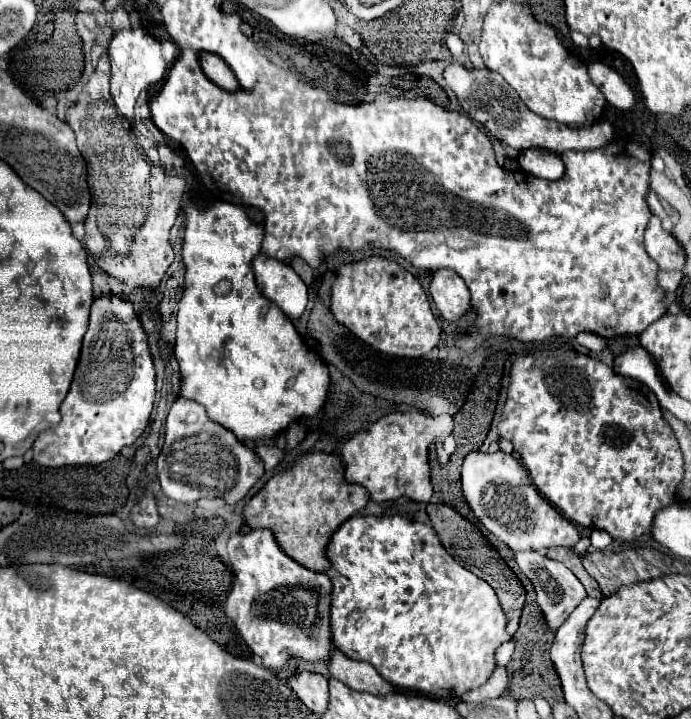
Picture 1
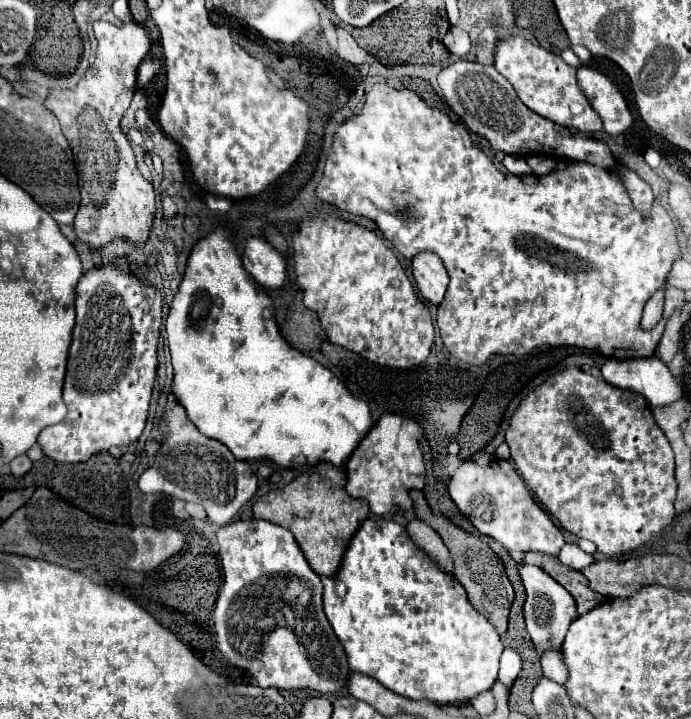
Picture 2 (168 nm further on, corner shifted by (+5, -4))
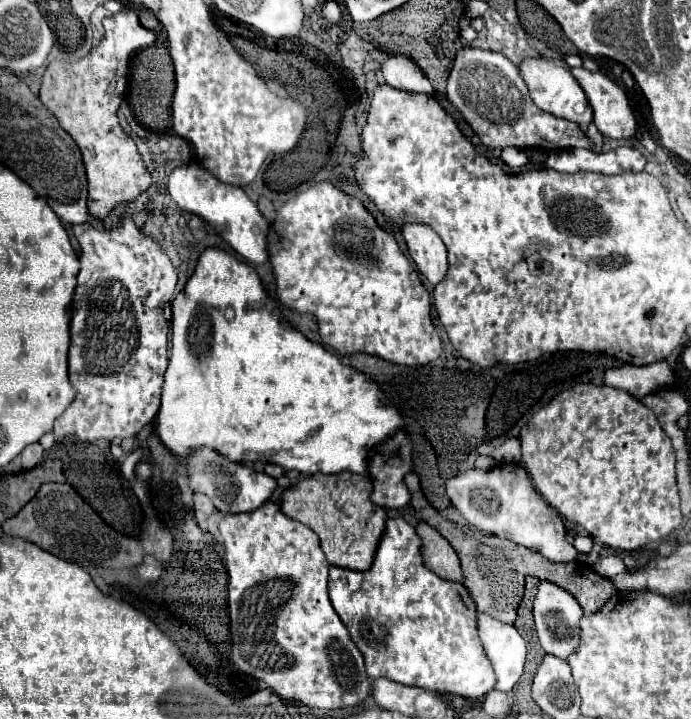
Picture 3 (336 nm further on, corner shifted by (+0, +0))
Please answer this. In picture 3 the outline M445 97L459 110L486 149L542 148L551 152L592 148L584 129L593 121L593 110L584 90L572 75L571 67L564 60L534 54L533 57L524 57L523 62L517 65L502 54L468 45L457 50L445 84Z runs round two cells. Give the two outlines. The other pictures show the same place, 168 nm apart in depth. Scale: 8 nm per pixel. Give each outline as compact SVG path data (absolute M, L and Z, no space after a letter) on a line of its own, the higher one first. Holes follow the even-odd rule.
M470 45L457 50L445 84L445 97L459 110L486 149L542 148L547 151L591 149L592 142L580 125L544 112L532 102L518 65L506 56Z
M534 54L533 57L524 57L518 65L518 71L524 83L526 83L532 102L538 107L549 112L557 118L563 118L586 128L593 121L593 110L588 98L576 78L572 75L571 67L564 60L558 58L541 57Z

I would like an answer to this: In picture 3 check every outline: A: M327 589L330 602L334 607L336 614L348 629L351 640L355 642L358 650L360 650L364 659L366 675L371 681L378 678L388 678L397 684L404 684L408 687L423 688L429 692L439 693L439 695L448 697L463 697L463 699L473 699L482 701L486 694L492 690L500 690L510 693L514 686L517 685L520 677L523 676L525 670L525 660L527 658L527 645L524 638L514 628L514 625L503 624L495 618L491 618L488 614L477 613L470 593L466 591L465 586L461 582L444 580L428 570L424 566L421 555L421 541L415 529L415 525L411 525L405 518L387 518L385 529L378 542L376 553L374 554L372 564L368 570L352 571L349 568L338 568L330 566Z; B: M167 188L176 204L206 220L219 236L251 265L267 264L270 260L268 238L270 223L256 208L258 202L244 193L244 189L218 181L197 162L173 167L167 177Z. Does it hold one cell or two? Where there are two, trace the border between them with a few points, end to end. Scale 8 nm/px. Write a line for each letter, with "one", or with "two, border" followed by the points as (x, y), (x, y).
A: two, border (477, 613), (477, 632), (483, 651), (493, 670), (495, 689)
B: one

